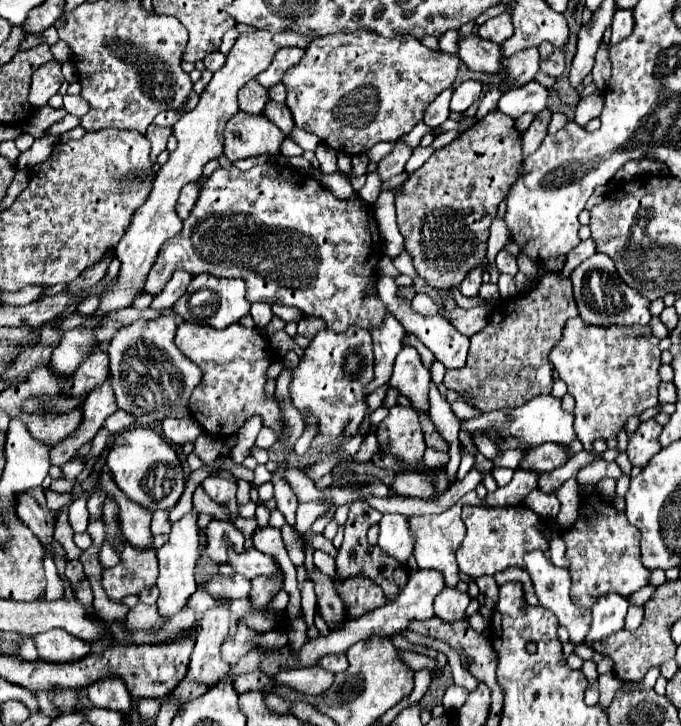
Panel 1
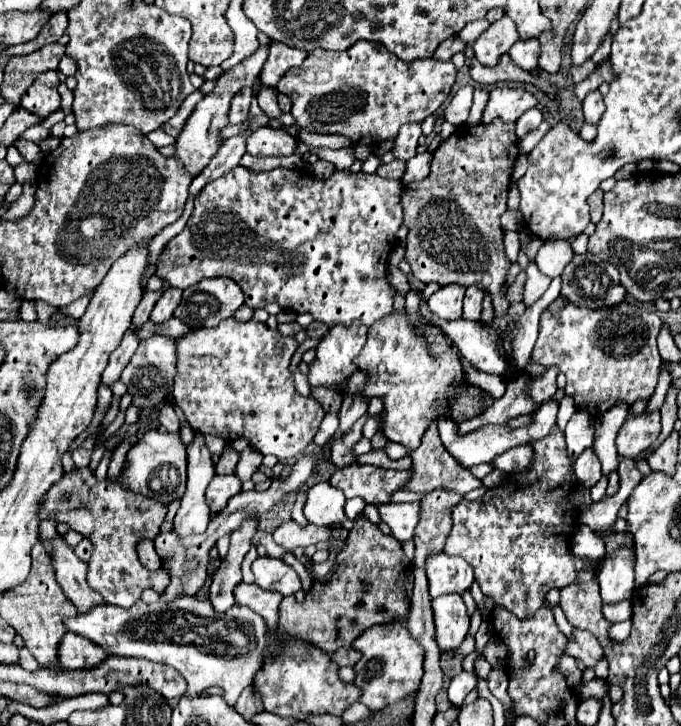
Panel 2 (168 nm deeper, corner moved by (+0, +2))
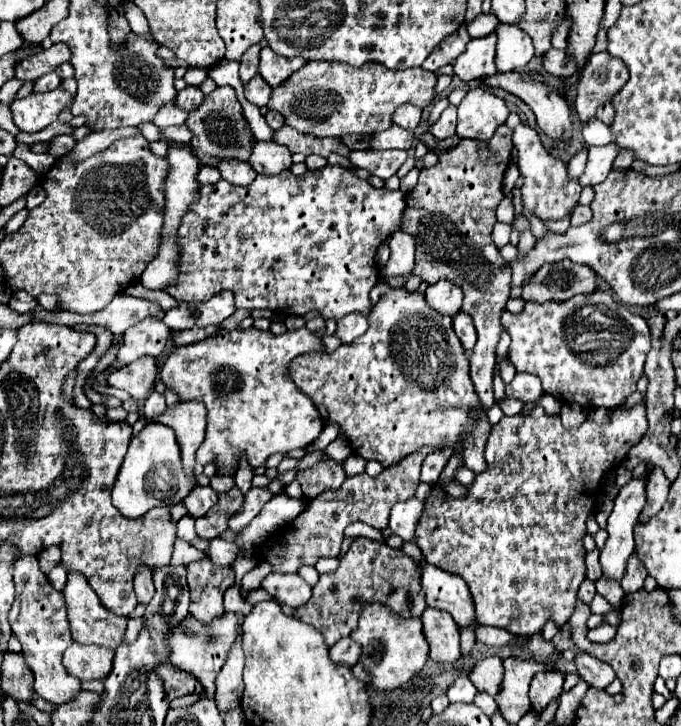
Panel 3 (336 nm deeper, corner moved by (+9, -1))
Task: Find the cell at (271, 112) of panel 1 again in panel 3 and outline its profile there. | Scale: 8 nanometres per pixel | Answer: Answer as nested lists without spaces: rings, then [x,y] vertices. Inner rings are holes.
[[[253,77],[253,81],[249,81],[245,85],[247,101],[257,107],[265,107],[269,101],[269,95],[271,95],[271,87],[261,77]]]

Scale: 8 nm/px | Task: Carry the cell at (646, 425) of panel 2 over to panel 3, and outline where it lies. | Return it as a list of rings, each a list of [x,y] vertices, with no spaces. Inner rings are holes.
[[[535,405],[529,415],[517,413],[517,415],[511,415],[511,417],[503,417],[493,427],[493,431],[487,439],[487,445],[485,445],[485,459],[487,459],[489,467],[475,477],[475,483],[469,487],[467,497],[459,497],[459,499],[443,497],[443,499],[439,499],[435,495],[435,489],[427,495],[425,513],[421,515],[417,531],[415,531],[415,543],[417,543],[419,549],[423,549],[423,555],[425,555],[427,563],[433,563],[433,565],[437,565],[437,567],[441,567],[449,573],[457,573],[465,579],[465,583],[469,585],[469,591],[473,595],[473,601],[475,601],[477,621],[481,625],[501,627],[501,629],[507,629],[509,633],[515,633],[515,635],[537,633],[537,631],[541,631],[541,627],[547,619],[553,619],[557,625],[563,627],[567,623],[567,619],[571,617],[573,609],[575,609],[577,591],[579,591],[581,581],[585,579],[585,547],[583,547],[583,535],[587,533],[585,521],[587,521],[589,511],[593,511],[599,503],[599,495],[595,495],[595,493],[599,489],[601,475],[619,467],[619,461],[625,459],[627,451],[633,445],[637,445],[637,441],[641,441],[643,435],[645,435],[645,405],[635,405],[633,409],[627,409],[627,411],[623,411],[623,409],[613,411],[609,425],[603,425],[603,427],[599,427],[591,421],[585,421],[579,429],[565,429],[561,425],[561,419],[545,415],[541,405]]]

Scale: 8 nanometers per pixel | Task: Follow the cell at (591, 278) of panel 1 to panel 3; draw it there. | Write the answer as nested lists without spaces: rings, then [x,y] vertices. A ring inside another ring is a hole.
[[[563,259],[559,263],[549,263],[537,269],[535,279],[523,287],[521,297],[525,301],[567,301],[573,295],[589,295],[597,291],[597,273],[589,265],[573,263]]]

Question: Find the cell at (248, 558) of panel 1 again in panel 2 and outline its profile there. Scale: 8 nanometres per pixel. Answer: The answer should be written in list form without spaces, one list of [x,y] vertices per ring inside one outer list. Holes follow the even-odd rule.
[[[258,558],[252,564],[252,572],[260,588],[276,590],[284,596],[292,596],[302,590],[302,582],[296,570],[278,558]]]

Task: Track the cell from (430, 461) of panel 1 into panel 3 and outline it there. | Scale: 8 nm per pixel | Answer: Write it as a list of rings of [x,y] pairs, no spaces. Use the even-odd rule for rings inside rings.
[[[353,453],[345,459],[345,473],[347,475],[361,475],[361,473],[365,473],[365,465],[367,465],[367,461]]]

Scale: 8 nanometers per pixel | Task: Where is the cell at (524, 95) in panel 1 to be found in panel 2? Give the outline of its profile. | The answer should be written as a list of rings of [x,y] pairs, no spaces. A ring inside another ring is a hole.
[[[492,88],[480,122],[490,124],[496,118],[502,122],[516,122],[526,110],[534,108],[536,104],[536,98],[524,88]]]

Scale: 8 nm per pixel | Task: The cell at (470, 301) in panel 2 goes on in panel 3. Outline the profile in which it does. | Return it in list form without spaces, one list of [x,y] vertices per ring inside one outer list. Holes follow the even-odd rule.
[[[455,313],[453,315],[453,329],[457,333],[457,337],[461,339],[463,347],[465,347],[465,353],[469,355],[475,347],[475,341],[477,341],[477,333],[473,329],[473,319],[467,315],[467,313]]]

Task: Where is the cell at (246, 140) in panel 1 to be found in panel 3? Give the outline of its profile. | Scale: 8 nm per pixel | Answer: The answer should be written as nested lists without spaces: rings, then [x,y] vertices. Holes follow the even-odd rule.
[[[255,141],[253,149],[251,149],[251,157],[249,157],[249,165],[257,171],[257,173],[269,173],[269,175],[277,175],[283,169],[291,167],[291,153],[285,145],[279,145],[275,141]]]

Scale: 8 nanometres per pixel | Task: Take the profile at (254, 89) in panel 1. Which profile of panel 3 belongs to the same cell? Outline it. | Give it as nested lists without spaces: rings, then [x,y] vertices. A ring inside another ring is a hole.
[[[217,87],[213,93],[209,93],[203,101],[203,105],[189,113],[187,123],[189,129],[193,131],[193,139],[191,145],[199,155],[199,161],[203,165],[213,165],[215,159],[241,159],[247,161],[249,159],[249,151],[251,145],[255,143],[253,135],[249,135],[249,129],[245,127],[245,117],[243,117],[243,109],[241,103],[235,95],[233,87]]]

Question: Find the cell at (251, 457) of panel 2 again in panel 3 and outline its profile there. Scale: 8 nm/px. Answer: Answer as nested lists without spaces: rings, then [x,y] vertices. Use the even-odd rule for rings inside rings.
[[[215,475],[215,477],[211,479],[211,487],[213,487],[217,493],[225,493],[225,491],[229,491],[233,485],[235,485],[235,477],[233,477],[233,475]]]

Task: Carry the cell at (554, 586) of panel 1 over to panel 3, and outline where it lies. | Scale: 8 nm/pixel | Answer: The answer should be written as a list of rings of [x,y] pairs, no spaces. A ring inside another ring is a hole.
[[[577,653],[575,667],[577,667],[579,677],[595,689],[605,689],[615,679],[613,669],[607,663],[591,657],[589,653]]]

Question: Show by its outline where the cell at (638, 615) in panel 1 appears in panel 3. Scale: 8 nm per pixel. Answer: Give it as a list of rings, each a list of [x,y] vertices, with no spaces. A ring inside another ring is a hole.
[[[601,623],[599,627],[589,629],[587,637],[589,637],[593,643],[609,643],[609,641],[615,637],[615,631],[617,631],[617,627],[613,627],[613,625],[609,625],[609,623]]]

